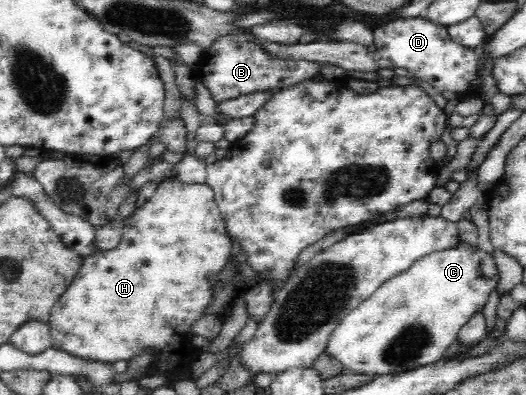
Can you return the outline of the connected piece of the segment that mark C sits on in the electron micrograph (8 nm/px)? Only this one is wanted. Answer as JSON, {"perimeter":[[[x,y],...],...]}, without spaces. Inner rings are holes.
{"perimeter":[[[463,242],[454,248],[429,252],[417,259],[405,272],[385,281],[368,299],[359,303],[355,310],[344,315],[332,330],[324,354],[336,358],[346,369],[350,367],[356,373],[374,374],[376,377],[400,374],[438,362],[445,358],[448,346],[457,339],[464,323],[476,310],[483,309],[488,293],[499,282],[499,270],[495,263],[497,257],[497,254],[485,253],[476,245]]]}

